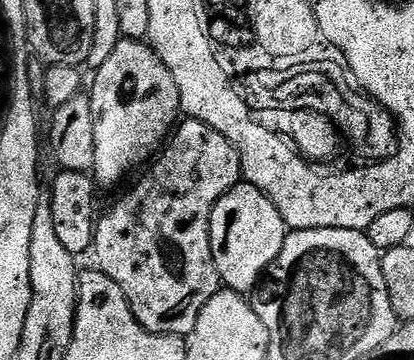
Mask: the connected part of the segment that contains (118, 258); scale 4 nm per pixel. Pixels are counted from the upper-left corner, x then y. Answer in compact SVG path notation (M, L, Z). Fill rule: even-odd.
M186 118L177 123L146 172L103 218L101 215L97 219L93 265L102 270L104 276L112 276L112 280L120 284L120 292L124 292L136 320L148 332L188 336L196 328L204 304L208 304L222 286L216 272L216 260L212 260L210 217L214 205L243 181L242 157L228 139L216 132L216 128L208 128L208 124L195 118Z

